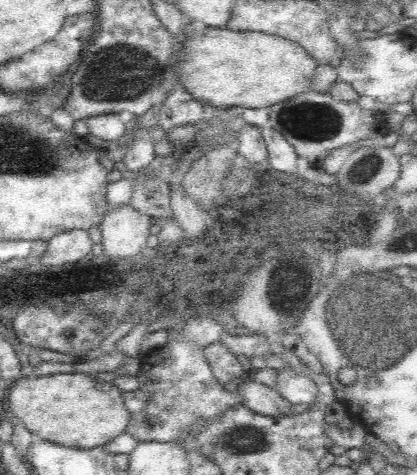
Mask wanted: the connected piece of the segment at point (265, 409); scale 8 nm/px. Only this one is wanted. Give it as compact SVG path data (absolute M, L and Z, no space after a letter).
M246 382L238 389L242 396L241 403L254 413L268 417L282 417L294 414L293 403L284 399L274 387L260 382Z

